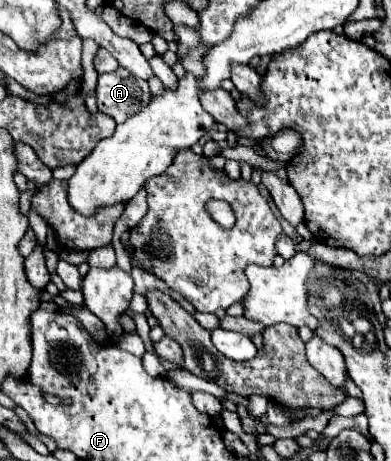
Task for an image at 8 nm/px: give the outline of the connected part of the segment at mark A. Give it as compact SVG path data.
M122 67L114 73L104 73L98 77L96 95L98 109L110 115L116 123L124 123L152 99L148 81L134 77Z

